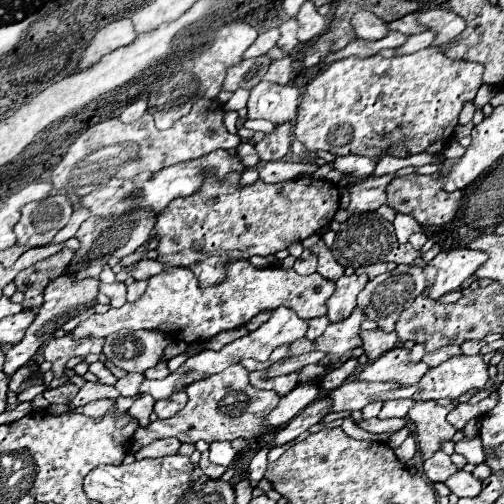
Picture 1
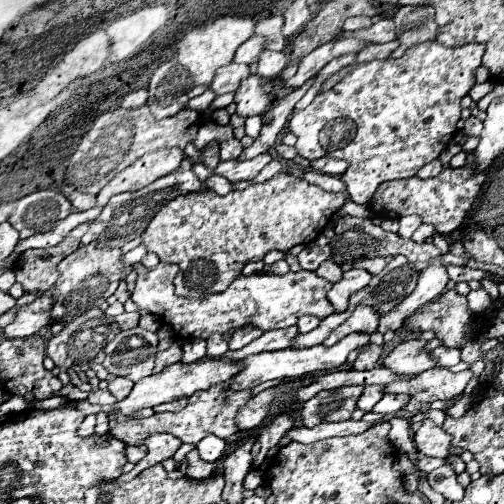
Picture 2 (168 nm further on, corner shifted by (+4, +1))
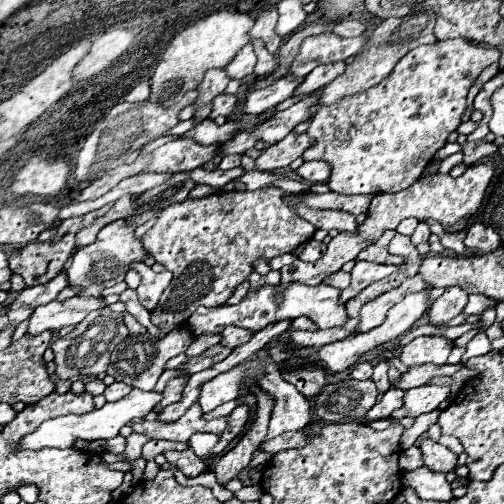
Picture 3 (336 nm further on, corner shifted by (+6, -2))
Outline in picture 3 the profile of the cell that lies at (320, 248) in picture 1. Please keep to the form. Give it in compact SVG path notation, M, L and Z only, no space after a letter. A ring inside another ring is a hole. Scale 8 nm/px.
M338 271L338 273L330 275L330 277L326 277L324 283L326 283L326 285L332 285L332 287L336 287L336 289L346 289L346 287L350 285L350 273Z

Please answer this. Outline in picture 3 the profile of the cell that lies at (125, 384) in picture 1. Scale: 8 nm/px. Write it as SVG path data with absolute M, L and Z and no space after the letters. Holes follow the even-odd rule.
M116 381L110 387L106 387L104 397L106 397L106 401L116 401L116 399L122 399L128 391L130 391L130 385L124 385L124 383Z

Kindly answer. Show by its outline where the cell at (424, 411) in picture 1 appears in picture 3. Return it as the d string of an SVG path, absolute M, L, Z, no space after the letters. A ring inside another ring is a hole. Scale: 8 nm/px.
M422 439L420 449L422 449L422 457L424 457L424 467L428 467L430 471L450 473L456 467L458 455L452 453L450 449L446 449L444 445L440 445L432 439Z

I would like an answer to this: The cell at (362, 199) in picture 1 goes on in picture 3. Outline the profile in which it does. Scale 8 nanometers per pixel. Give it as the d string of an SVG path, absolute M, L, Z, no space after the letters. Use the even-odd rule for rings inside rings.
M450 39L438 41L434 45L420 45L412 49L396 67L394 71L376 87L360 95L350 95L340 99L334 105L322 107L314 119L310 121L308 133L316 141L306 155L304 161L326 161L332 169L328 187L336 193L350 193L350 195L364 195L364 193L398 193L408 189L412 183L418 181L424 167L432 161L434 153L444 147L448 135L458 129L462 123L462 113L466 109L466 95L478 75L497 62L500 52L495 49L484 49L465 39Z

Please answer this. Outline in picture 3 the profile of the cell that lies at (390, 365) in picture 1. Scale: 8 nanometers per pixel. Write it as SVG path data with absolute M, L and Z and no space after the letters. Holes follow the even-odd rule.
M434 335L434 337L416 337L406 347L402 347L402 363L408 367L424 365L424 363L436 363L444 365L448 361L450 351L454 349L454 341Z

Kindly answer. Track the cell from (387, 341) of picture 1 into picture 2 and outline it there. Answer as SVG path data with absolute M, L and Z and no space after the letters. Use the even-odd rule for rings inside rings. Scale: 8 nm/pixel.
M370 342L370 344L360 348L360 354L358 354L356 362L354 362L354 368L356 370L372 370L378 364L380 356L382 356L382 346Z

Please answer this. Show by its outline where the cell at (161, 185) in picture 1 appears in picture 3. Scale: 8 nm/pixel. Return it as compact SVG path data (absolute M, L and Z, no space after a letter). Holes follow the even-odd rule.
M290 131L282 141L274 143L262 151L262 155L256 159L256 169L258 171L274 171L280 167L288 167L310 145L314 145L314 141L308 137L308 133Z

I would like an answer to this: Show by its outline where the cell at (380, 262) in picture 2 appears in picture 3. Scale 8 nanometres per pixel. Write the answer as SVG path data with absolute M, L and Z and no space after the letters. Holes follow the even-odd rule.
M394 230L385 231L382 237L380 237L374 245L370 245L370 247L364 249L364 251L360 251L358 259L374 261L374 263L394 263L394 265L404 263L402 257L398 257L398 255L390 255L390 253L388 253L388 243L392 241L394 235L396 235L396 231Z

